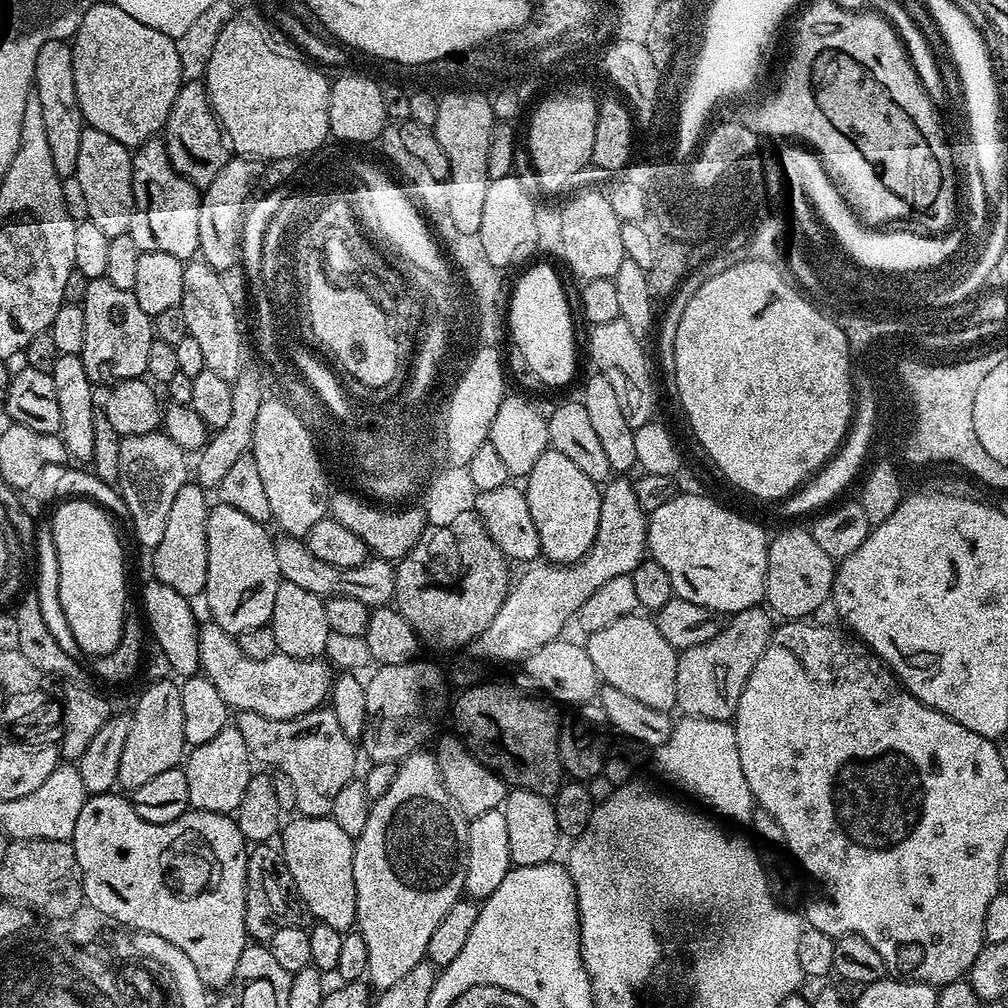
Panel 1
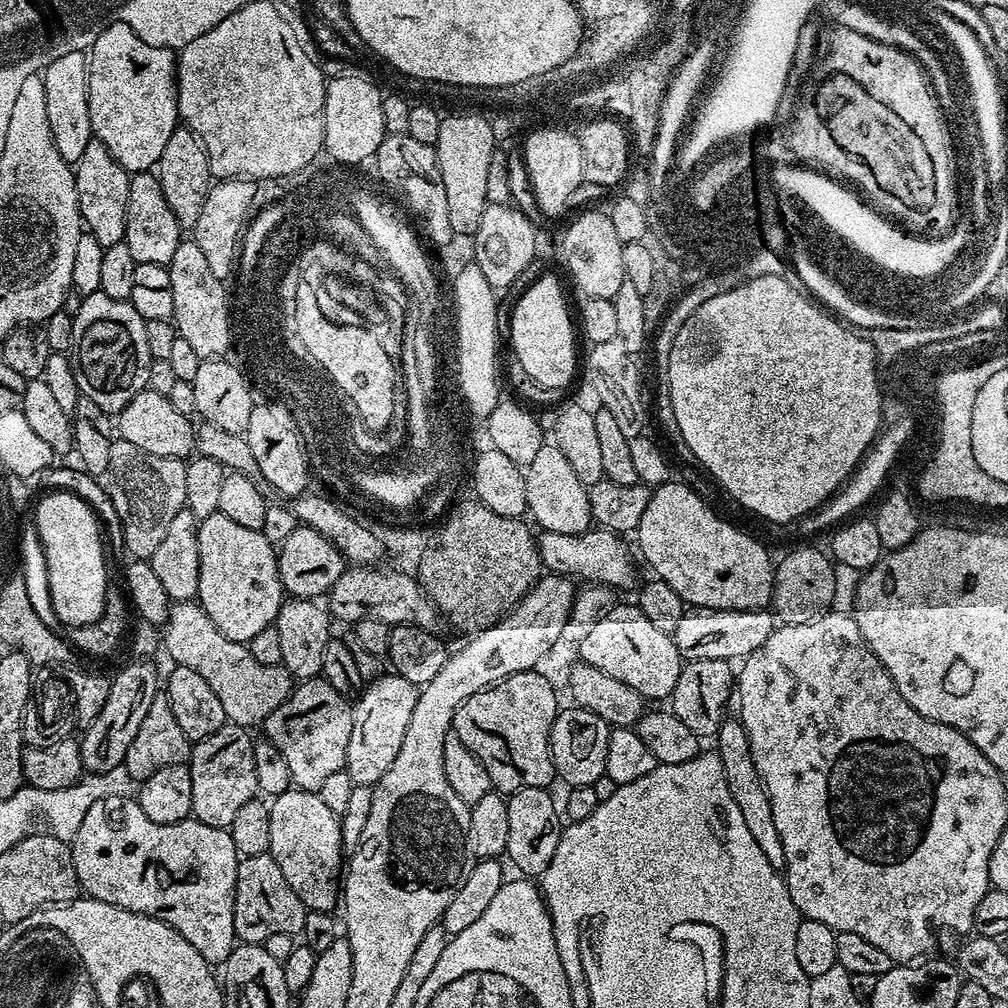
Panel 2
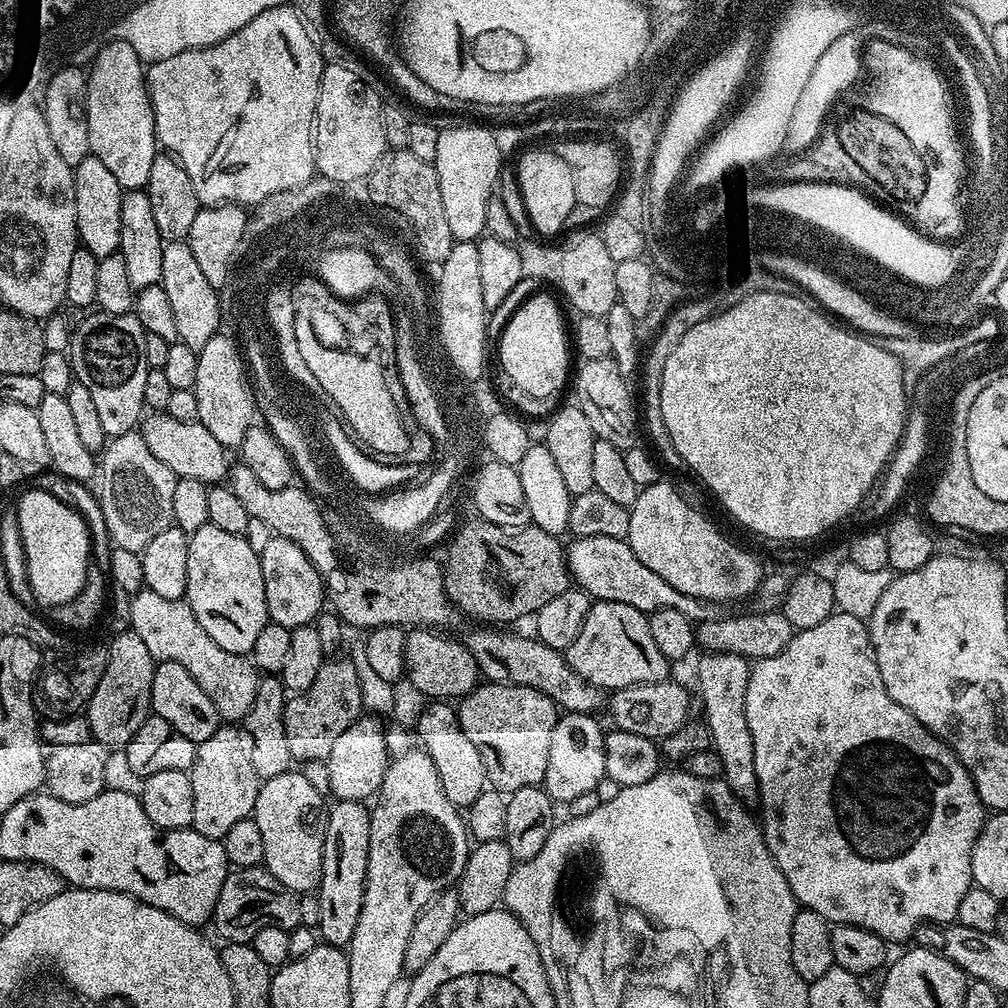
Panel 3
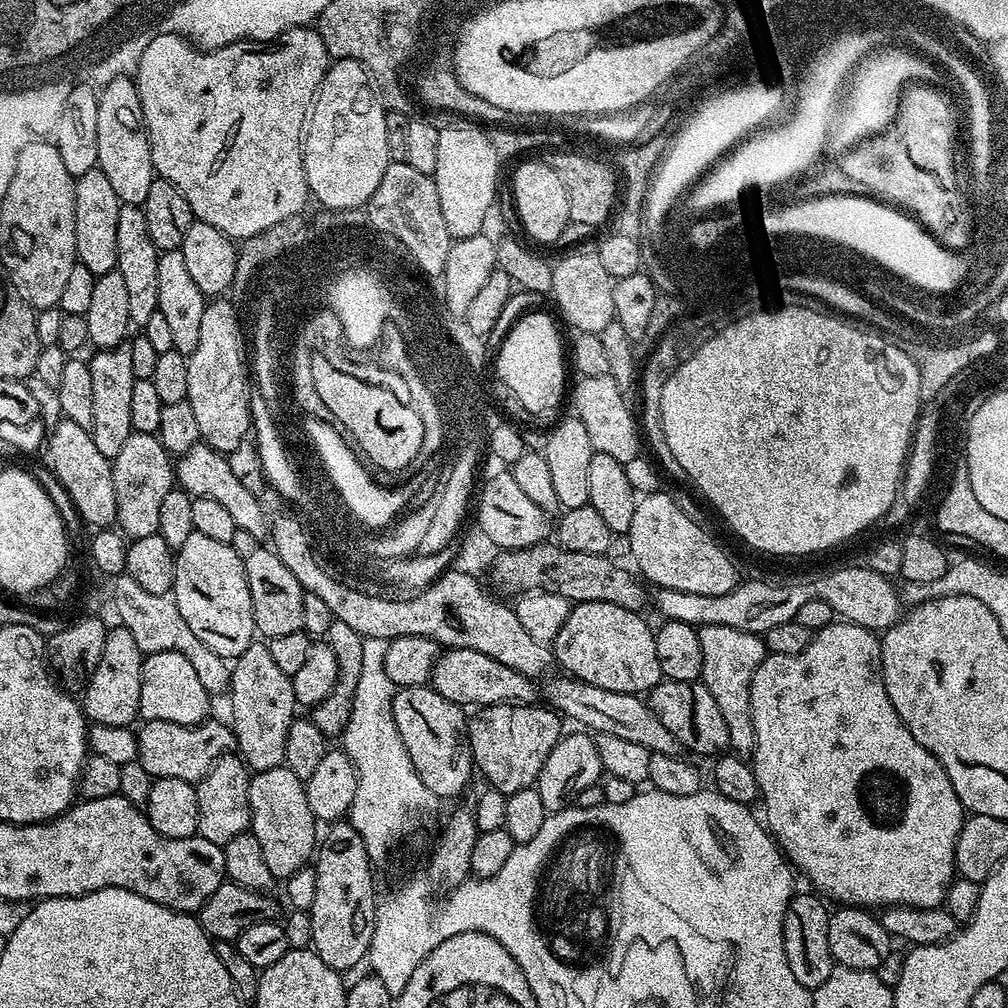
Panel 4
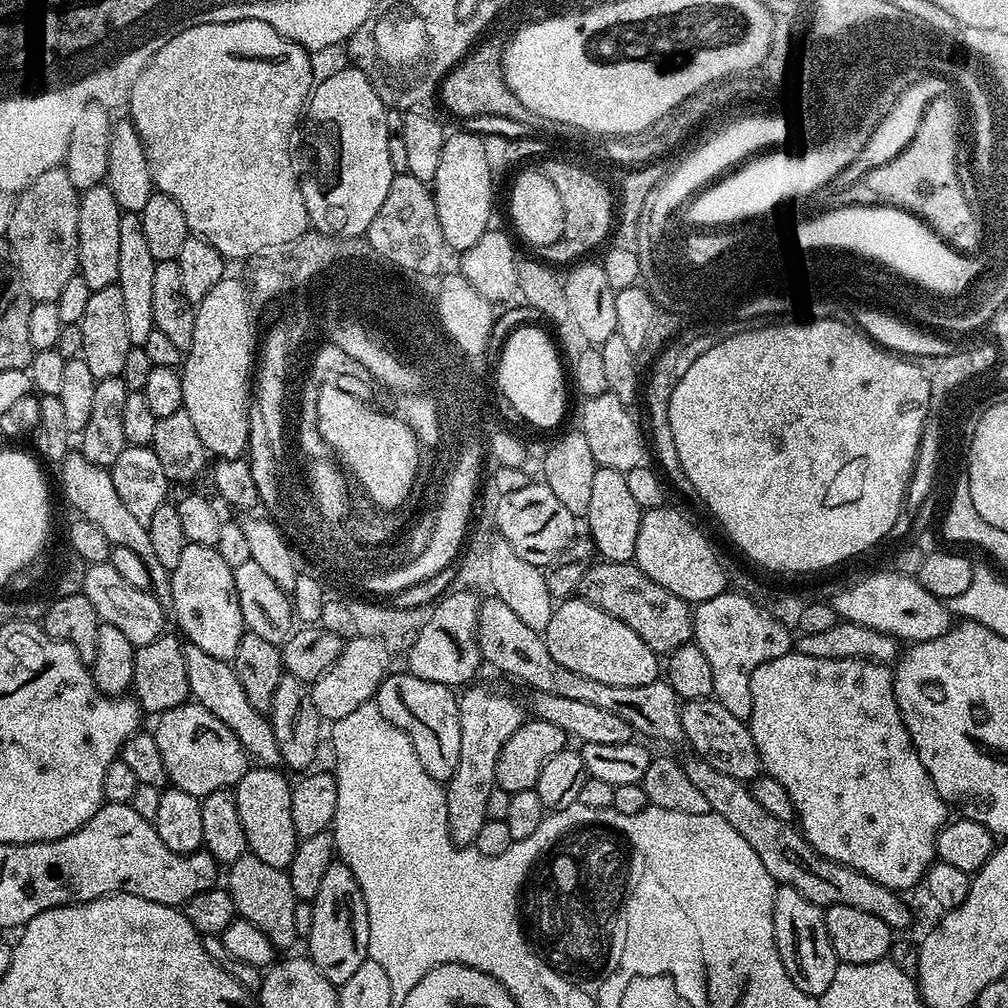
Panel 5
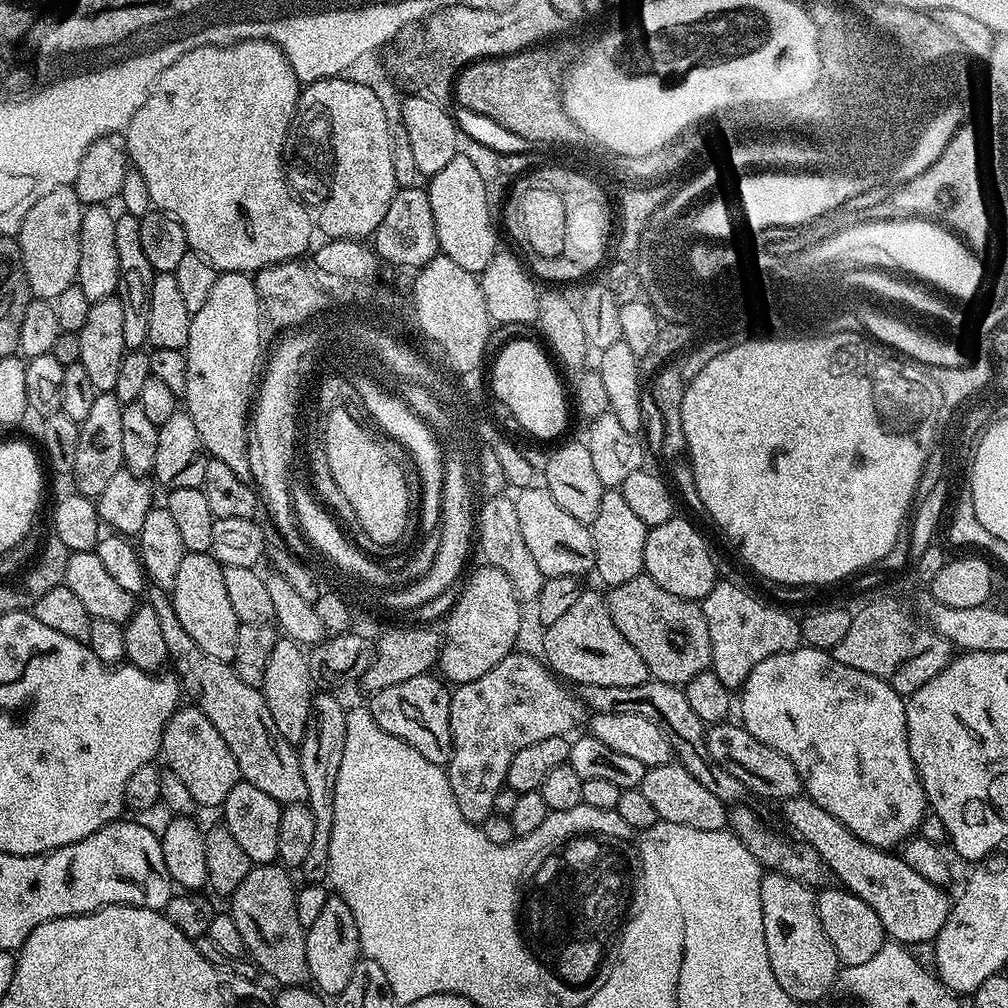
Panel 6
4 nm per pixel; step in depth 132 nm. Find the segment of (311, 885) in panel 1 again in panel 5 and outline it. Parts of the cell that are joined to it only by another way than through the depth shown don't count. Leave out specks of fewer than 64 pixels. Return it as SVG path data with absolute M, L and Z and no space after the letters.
M252 766L236 783L234 795L238 806L238 818L242 818L242 830L246 834L248 852L262 858L262 862L275 868L287 869L294 858L298 837L294 830L294 817L290 814L292 784L276 766Z

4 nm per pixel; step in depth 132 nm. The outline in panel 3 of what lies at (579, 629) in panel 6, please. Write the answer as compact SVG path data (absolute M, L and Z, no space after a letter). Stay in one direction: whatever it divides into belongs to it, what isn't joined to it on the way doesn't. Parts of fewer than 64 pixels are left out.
M595 601L586 614L586 622L582 622L582 630L578 630L578 638L567 648L566 659L587 684L601 690L658 682L670 676L670 662L650 634L647 615L634 610L634 606L626 606L626 602Z

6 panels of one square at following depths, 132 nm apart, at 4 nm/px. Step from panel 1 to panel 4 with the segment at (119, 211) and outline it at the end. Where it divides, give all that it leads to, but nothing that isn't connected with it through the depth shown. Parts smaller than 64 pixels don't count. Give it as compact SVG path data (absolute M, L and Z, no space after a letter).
M99 166L75 177L75 182L74 242L77 261L96 277L107 272L115 272L118 258L118 210L121 206L118 194L114 194L106 174L102 174Z

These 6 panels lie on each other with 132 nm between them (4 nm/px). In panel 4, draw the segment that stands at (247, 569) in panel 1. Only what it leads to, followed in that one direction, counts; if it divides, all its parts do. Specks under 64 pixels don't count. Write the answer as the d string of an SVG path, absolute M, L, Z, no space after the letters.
M192 532L190 538L175 549L175 554L176 570L170 595L182 618L186 618L190 630L194 630L194 634L214 650L214 654L225 658L240 656L246 646L254 643L257 635L244 558L231 544L217 542L215 538L206 538L206 534L197 532Z

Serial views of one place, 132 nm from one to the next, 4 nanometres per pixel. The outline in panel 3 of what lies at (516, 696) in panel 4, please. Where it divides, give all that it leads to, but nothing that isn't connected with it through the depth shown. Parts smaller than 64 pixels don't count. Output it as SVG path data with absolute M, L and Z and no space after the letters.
M413 627L406 635L406 658L404 659L404 674L407 683L412 683L424 696L432 696L436 702L452 702L457 698L463 698L469 692L475 690L478 681L481 679L480 668L476 665L476 660L470 654L470 650L459 639L451 640L439 631L431 628Z

